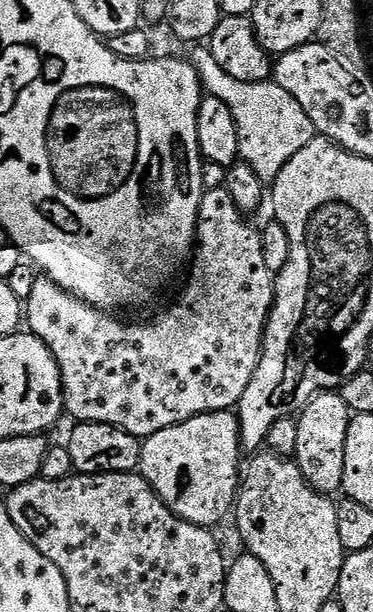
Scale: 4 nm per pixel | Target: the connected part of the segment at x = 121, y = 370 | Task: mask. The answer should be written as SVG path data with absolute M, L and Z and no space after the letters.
M224 187L221 189L208 189L203 194L203 202L199 208L199 226L195 229L195 248L191 265L191 278L183 289L183 294L176 299L175 305L168 307L164 313L156 315L152 321L144 325L138 325L135 321L118 321L118 316L112 315L106 309L93 307L88 301L75 297L74 294L61 288L53 279L46 275L39 278L31 285L31 294L25 297L25 325L36 337L43 340L53 351L53 355L59 364L61 379L63 380L63 408L66 416L76 417L76 422L101 423L112 425L125 430L129 435L140 439L146 439L157 435L157 431L165 431L165 427L173 427L177 423L185 423L202 413L226 413L234 410L239 401L245 395L249 383L253 383L253 375L261 363L263 355L263 333L267 330L267 319L271 315L271 309L275 306L275 279L276 274L269 271L269 263L265 263L265 247L263 246L263 234L258 228L250 225L248 218L239 210L237 203L233 201L233 195Z

